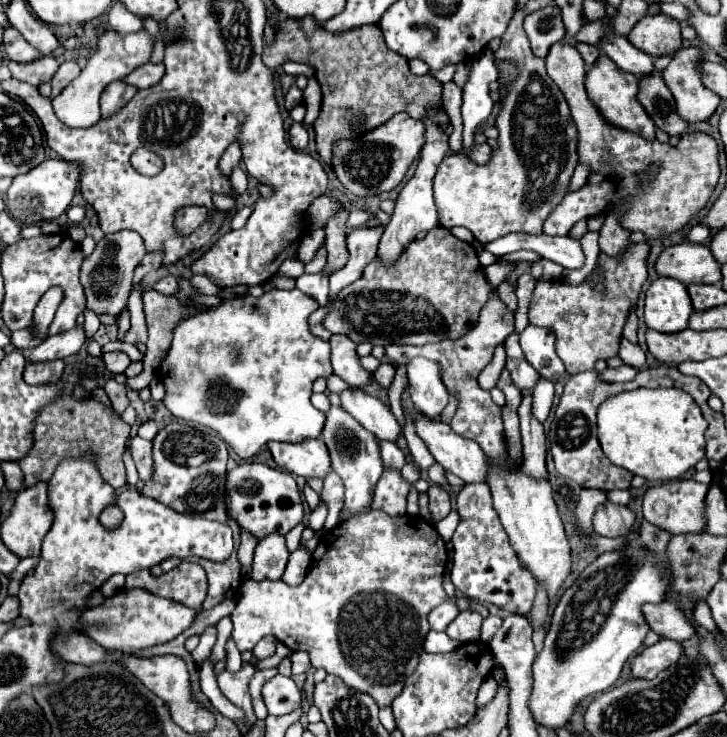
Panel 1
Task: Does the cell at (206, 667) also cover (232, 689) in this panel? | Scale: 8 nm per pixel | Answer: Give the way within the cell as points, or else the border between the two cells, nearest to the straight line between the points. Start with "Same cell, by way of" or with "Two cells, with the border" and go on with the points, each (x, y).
Two cells, with the border (217, 675), (217, 684), (222, 694), (234, 706), (239, 706), (244, 710), (247, 723)

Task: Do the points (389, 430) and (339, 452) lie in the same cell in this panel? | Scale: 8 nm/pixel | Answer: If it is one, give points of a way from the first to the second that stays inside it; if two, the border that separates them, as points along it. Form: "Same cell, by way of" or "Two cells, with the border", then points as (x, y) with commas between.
Two cells, with the border (341, 406), (358, 420), (360, 424), (363, 424), (364, 428), (373, 432), (379, 441)

